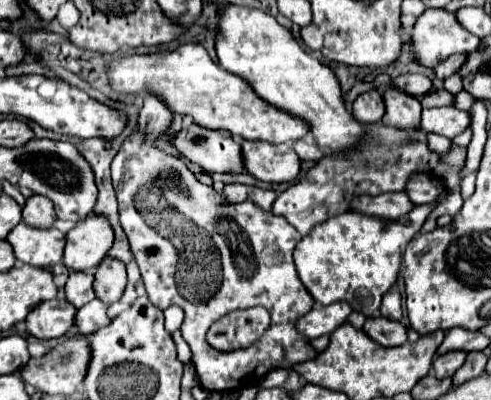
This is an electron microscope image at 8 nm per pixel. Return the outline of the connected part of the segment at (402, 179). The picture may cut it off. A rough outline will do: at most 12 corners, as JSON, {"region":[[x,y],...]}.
{"region":[[364,124],[356,146],[324,154],[272,212],[302,236],[352,196],[444,180],[454,212],[466,148],[428,148],[424,128]]}

